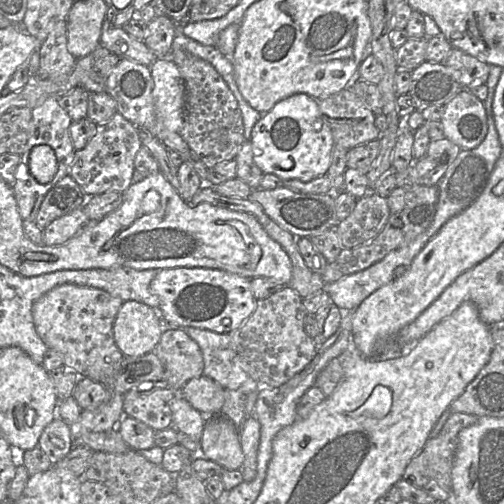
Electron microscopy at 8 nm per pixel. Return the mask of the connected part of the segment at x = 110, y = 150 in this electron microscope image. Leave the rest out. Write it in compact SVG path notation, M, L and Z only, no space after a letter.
M117 111L107 123L97 125L95 135L83 149L75 150L69 174L88 197L110 191L123 193L133 183L134 161L137 152L142 146L140 129Z

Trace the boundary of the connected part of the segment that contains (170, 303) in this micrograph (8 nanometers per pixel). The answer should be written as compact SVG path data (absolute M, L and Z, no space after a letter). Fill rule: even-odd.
M174 267L170 269L161 269L158 271L157 275L151 281L149 288L150 288L150 292L156 295L159 299L158 313L160 317L170 327L181 328L181 327L190 326L200 329L207 329L216 333L231 333L234 330L238 329L252 315L257 304L257 300L253 296L249 278L220 269L202 268L202 267ZM224 318L230 319L230 324L228 326L222 324Z

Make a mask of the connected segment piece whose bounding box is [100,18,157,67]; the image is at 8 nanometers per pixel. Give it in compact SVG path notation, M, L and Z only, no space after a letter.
M107 18L102 24L100 46L120 58L128 58L149 67L157 59L143 40L132 37L123 27L114 26Z

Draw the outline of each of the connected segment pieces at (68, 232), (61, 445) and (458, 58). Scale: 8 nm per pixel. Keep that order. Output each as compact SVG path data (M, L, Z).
M76 208L69 214L55 219L43 229L43 245L63 245L89 223L83 208Z
M55 418L44 428L38 447L47 454L52 464L57 464L74 447L70 425L60 418Z
M453 47L442 64L451 70L454 78L463 88L469 89L476 84L486 84L489 77L489 64L458 48Z

